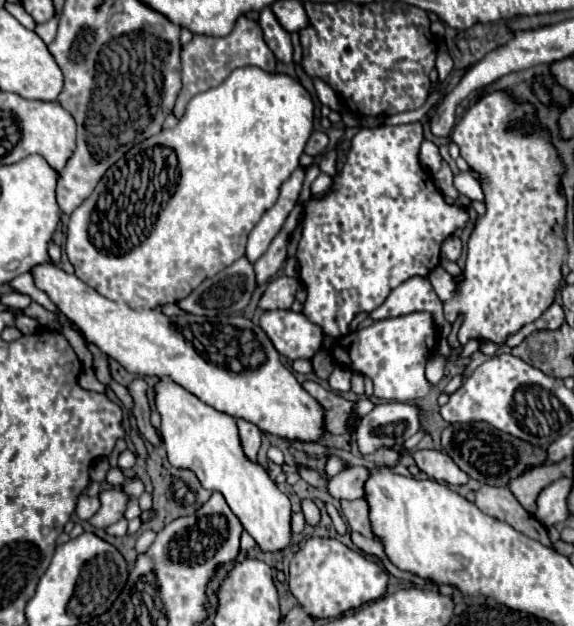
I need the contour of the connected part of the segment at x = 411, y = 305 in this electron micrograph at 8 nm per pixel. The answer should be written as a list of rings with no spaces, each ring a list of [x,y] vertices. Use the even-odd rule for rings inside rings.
[[[410,277],[398,289],[390,293],[390,297],[372,313],[358,313],[350,323],[350,330],[355,330],[359,323],[366,317],[372,319],[388,319],[388,317],[400,317],[414,311],[430,311],[434,315],[437,326],[440,327],[441,337],[446,338],[452,329],[452,325],[442,317],[442,301],[434,293],[430,281],[426,277]]]

